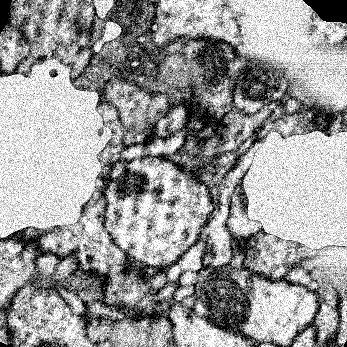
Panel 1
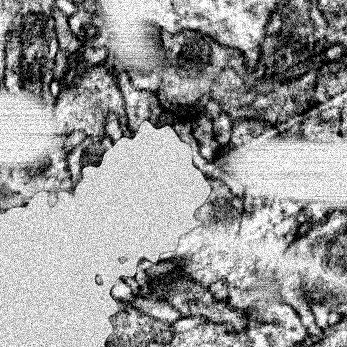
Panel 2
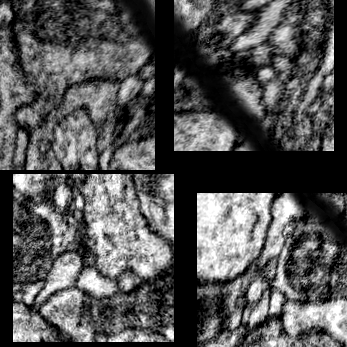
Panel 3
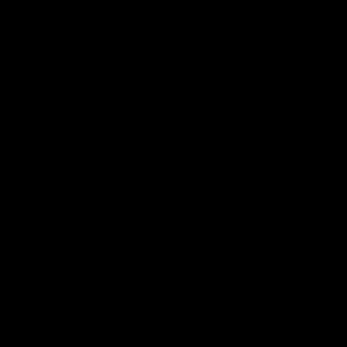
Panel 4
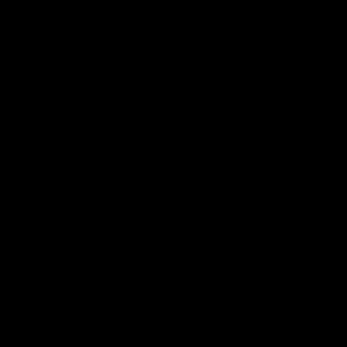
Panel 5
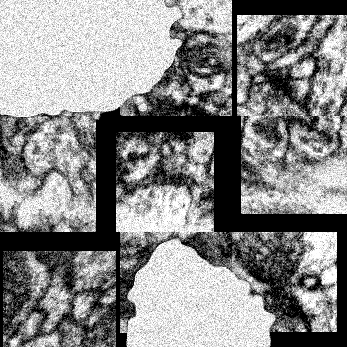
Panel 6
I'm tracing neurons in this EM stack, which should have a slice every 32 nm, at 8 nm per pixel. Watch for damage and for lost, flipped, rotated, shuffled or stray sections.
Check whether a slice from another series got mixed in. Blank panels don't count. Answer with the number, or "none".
none

